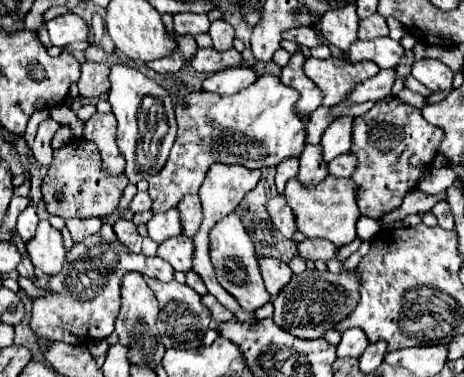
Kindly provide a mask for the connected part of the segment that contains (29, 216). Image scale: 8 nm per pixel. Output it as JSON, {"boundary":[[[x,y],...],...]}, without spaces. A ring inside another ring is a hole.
{"boundary":[[[27,206],[27,208],[19,214],[19,218],[17,218],[17,234],[21,236],[23,242],[31,240],[31,236],[35,234],[37,222],[39,222],[39,218],[37,218],[33,206]]]}

